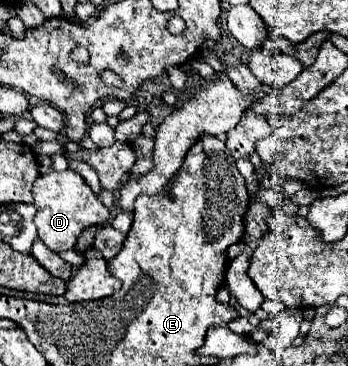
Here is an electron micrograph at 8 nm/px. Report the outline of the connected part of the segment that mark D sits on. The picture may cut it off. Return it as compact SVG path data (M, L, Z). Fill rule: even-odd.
M49 170L47 174L41 174L33 182L33 198L35 198L33 206L37 208L35 224L37 224L39 238L53 252L71 250L75 246L79 234L83 232L83 228L87 228L91 224L103 224L109 220L109 210L91 192L91 188L83 180L83 176L79 176L73 170L65 170L65 172Z

